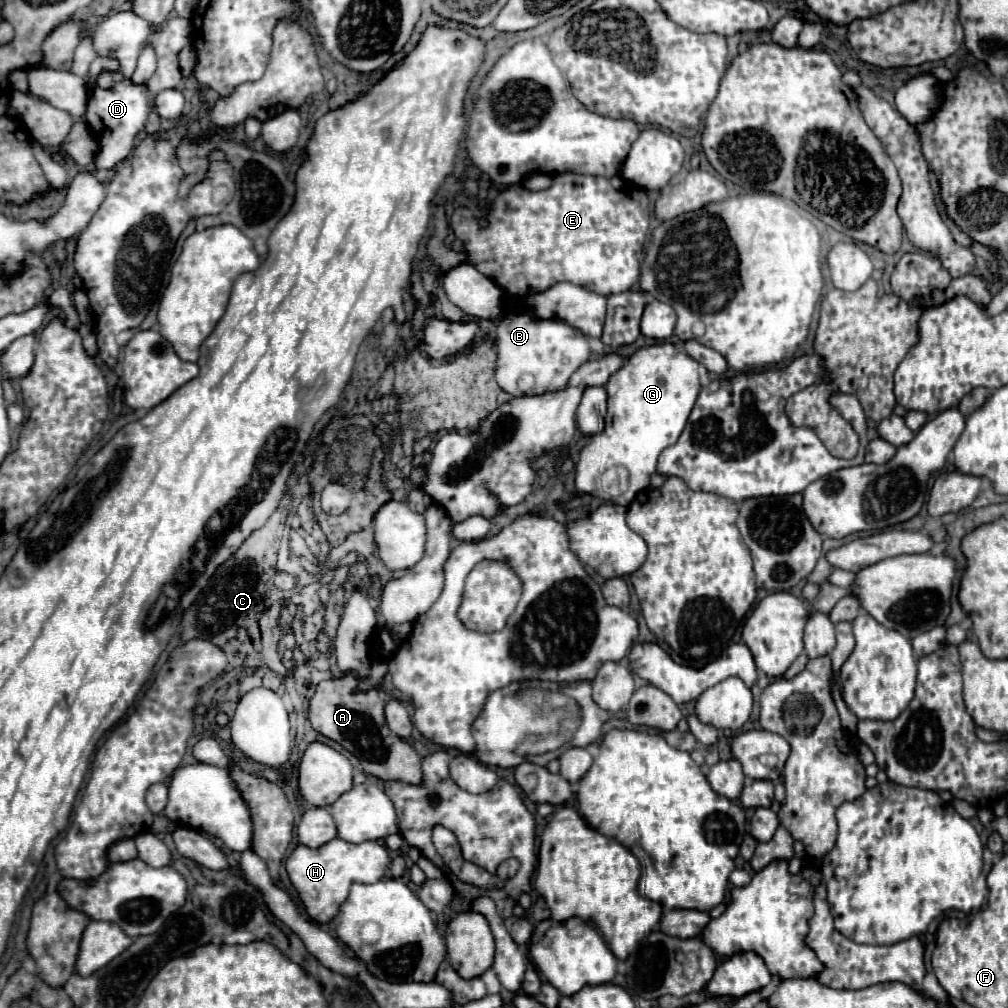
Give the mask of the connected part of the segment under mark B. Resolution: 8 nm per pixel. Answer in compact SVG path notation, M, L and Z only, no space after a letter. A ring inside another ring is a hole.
M511 312L497 318L497 370L495 378L513 396L561 390L567 378L589 360L587 336L561 318L537 318L531 312Z

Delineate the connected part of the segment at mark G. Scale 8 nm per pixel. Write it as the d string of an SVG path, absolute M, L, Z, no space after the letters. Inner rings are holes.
M657 344L637 350L623 370L611 374L607 382L607 416L605 430L589 436L589 442L579 454L575 466L575 486L579 492L611 500L621 506L629 506L633 498L649 484L649 476L655 472L659 454L673 446L685 428L691 408L699 396L699 364L673 344ZM611 466L627 468L627 486L619 496L611 496L603 490L603 474Z

